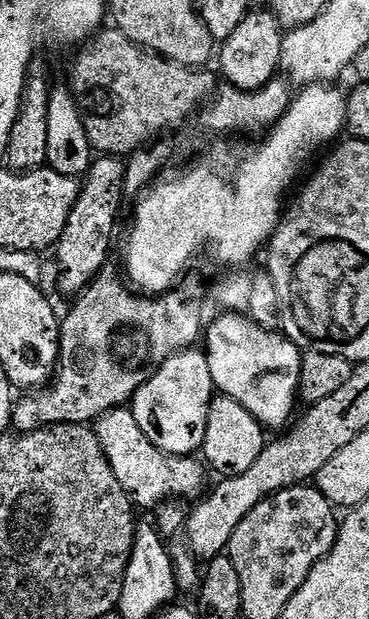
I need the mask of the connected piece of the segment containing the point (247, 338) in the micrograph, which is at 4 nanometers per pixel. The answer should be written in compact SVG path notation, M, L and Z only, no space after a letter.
M220 314L217 317L206 328L206 355L213 385L223 395L234 398L234 402L242 402L265 429L287 429L293 419L292 411L298 405L301 349L287 336L264 329L247 315Z

